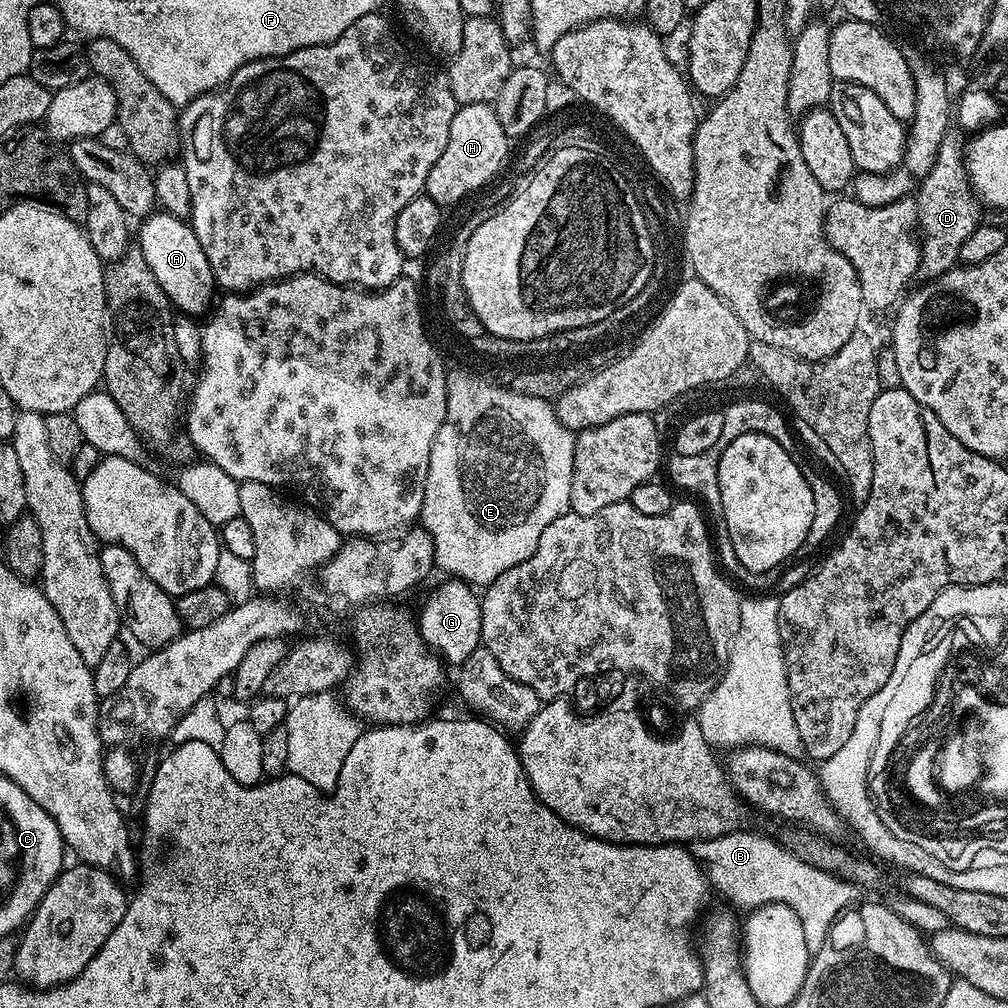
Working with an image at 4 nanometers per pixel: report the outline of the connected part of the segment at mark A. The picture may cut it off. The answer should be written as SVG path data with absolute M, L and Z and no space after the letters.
M157 210L152 215L143 217L139 224L138 251L146 258L150 270L154 270L154 278L158 278L162 290L172 302L173 309L193 318L203 317L214 304L214 281L210 262L206 262L206 250L202 250L202 242L198 242L198 234L194 234L191 223L187 219Z

